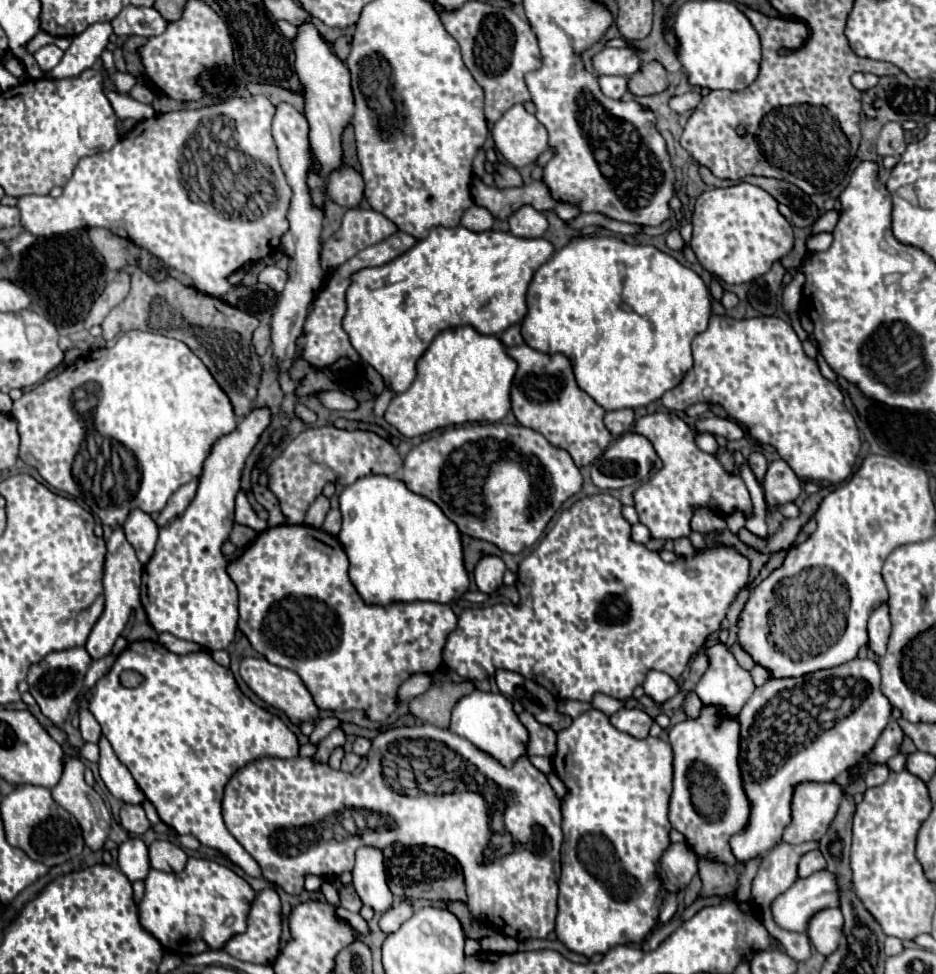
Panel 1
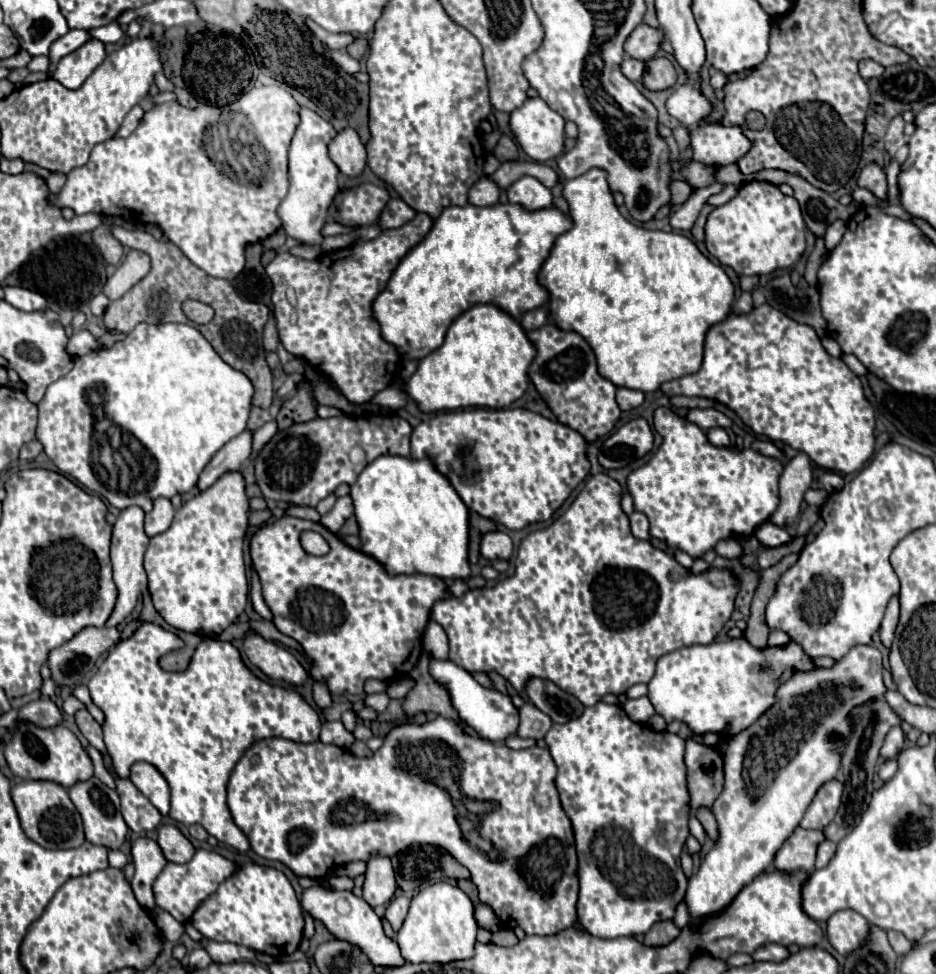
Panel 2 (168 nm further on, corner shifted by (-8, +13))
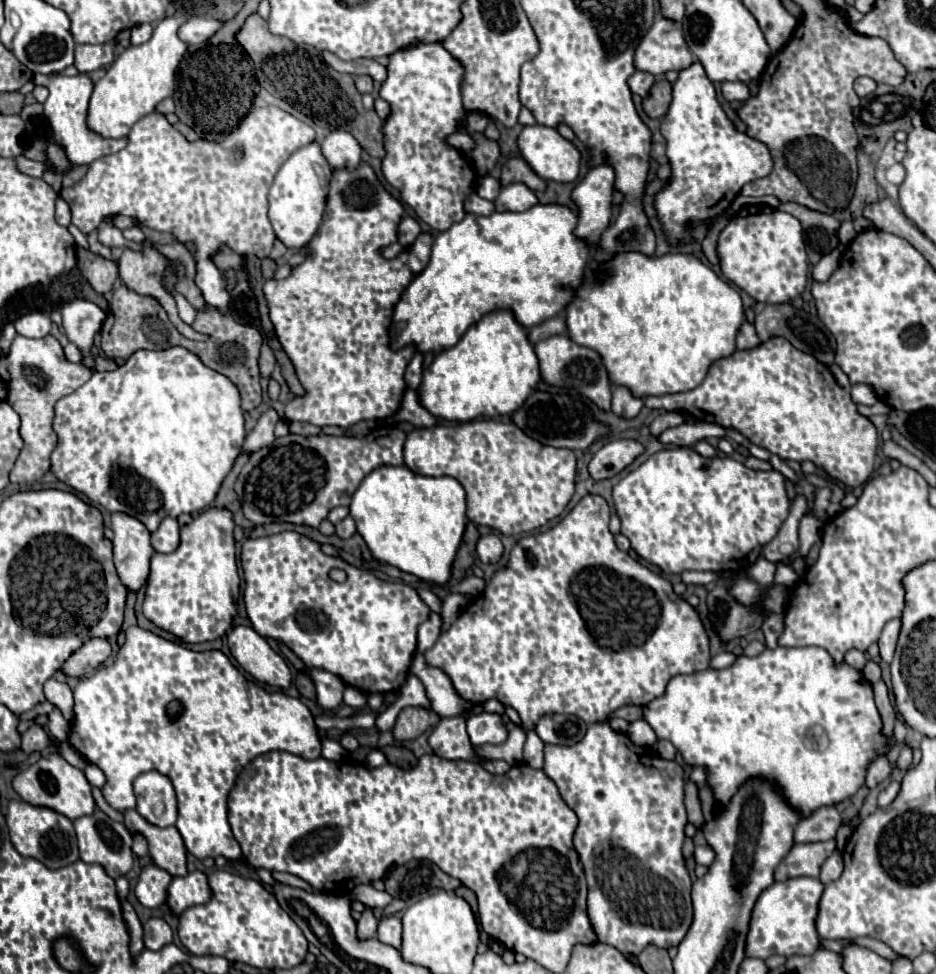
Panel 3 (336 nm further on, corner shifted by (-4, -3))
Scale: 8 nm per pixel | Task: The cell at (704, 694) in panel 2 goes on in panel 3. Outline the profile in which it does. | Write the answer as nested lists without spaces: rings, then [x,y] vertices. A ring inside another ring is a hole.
[[[778,646],[774,650],[766,648],[762,654],[758,654],[754,658],[740,656],[734,666],[724,668],[724,670],[710,670],[708,668],[704,672],[696,672],[696,674],[690,674],[690,676],[674,676],[668,682],[668,688],[666,688],[664,696],[660,696],[660,698],[656,698],[656,700],[652,700],[650,704],[644,706],[644,720],[652,726],[652,730],[658,734],[660,740],[670,740],[676,746],[676,750],[682,754],[682,758],[688,766],[706,768],[706,786],[712,788],[718,810],[726,808],[726,804],[738,792],[738,788],[740,788],[740,784],[744,784],[744,780],[762,778],[762,780],[772,782],[774,788],[778,788],[782,792],[786,804],[792,810],[796,810],[800,816],[810,816],[814,810],[818,810],[822,806],[834,806],[834,804],[844,802],[846,798],[854,796],[858,792],[858,788],[864,784],[868,766],[876,758],[886,756],[892,748],[892,742],[894,742],[892,738],[882,734],[882,718],[880,718],[878,708],[874,704],[872,686],[868,682],[862,682],[862,672],[848,666],[846,662],[836,664],[824,648],[816,648],[816,646],[804,646],[804,648]]]

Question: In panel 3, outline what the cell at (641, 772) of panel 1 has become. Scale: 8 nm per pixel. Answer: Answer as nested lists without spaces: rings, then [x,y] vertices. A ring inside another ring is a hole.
[[[596,722],[588,726],[588,732],[584,740],[580,740],[574,746],[544,746],[544,774],[558,786],[564,802],[576,812],[580,818],[580,824],[574,834],[574,846],[582,860],[586,880],[588,880],[588,916],[592,920],[592,926],[598,934],[598,940],[604,944],[612,944],[622,954],[634,954],[638,956],[648,944],[654,944],[658,948],[670,948],[678,946],[680,940],[684,940],[690,924],[692,924],[692,900],[690,900],[690,888],[692,880],[682,856],[682,842],[684,842],[684,826],[686,826],[686,810],[684,810],[684,772],[676,762],[668,762],[654,754],[652,748],[640,748],[632,744],[632,740],[612,730],[606,722]]]

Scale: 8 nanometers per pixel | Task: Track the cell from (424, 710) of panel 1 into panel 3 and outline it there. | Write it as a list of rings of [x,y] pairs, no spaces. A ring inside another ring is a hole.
[[[408,706],[408,708],[400,710],[396,724],[392,728],[392,734],[394,734],[396,742],[414,740],[422,732],[426,732],[430,726],[436,726],[438,722],[440,722],[440,716],[436,712],[428,712],[424,708]]]

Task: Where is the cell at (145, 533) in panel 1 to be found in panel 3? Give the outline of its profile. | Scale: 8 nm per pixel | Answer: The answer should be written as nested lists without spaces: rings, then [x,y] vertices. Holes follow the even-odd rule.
[[[164,518],[160,528],[152,534],[152,546],[156,552],[174,552],[180,544],[180,524],[174,518]]]

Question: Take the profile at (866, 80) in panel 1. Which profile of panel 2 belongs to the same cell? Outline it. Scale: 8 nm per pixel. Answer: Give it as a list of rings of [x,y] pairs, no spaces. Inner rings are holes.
[[[862,60],[860,62],[860,74],[864,80],[870,80],[870,78],[876,78],[876,76],[882,76],[884,72],[884,66],[874,62],[874,60]]]

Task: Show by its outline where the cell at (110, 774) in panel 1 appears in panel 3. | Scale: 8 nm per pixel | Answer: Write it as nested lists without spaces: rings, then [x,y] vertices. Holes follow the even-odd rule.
[[[150,770],[136,778],[134,792],[138,806],[136,810],[144,816],[150,824],[166,828],[174,826],[178,816],[176,792],[168,776]]]

